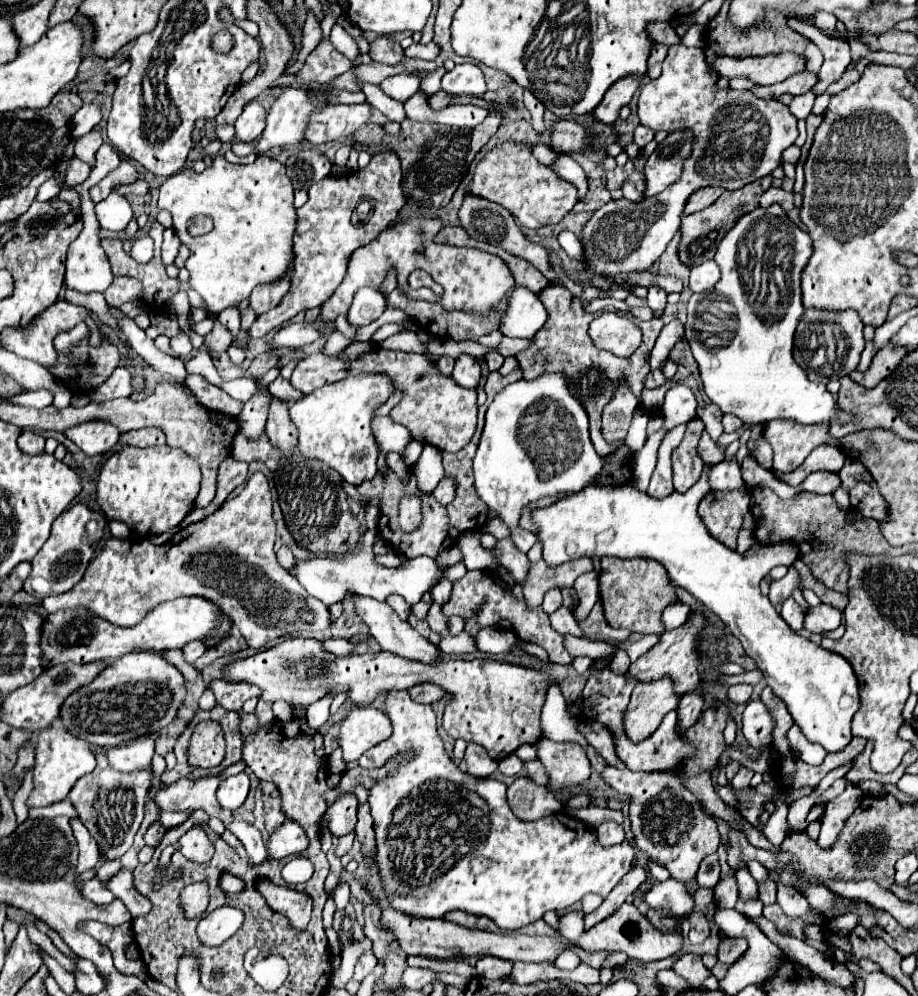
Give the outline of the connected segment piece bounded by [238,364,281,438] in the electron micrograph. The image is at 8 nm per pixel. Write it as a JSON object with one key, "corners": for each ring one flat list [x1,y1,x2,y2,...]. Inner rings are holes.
{"corners":[[281,365,275,366,260,378,260,394,250,398,242,412,238,414,238,434,246,438,260,438,266,430,266,420,270,412,268,385,280,375]]}

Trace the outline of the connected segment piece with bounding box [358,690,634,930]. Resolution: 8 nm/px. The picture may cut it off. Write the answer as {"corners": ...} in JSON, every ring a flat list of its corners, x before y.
{"corners":[[392,690,388,692,388,700,386,700,386,714,388,718,392,720,392,726,394,726,394,734,380,742,378,746,370,748,364,756,360,756,358,764,362,768,369,769,369,767,382,767,386,764,386,760,390,756,394,756,396,752,412,752,414,758,398,768,396,772,392,772,386,780,380,780,372,786,370,790,370,808,372,808,372,818,374,818,374,830,378,832,378,874,380,874,380,880,382,880,382,886,384,886,384,894,386,894,386,900,390,904,390,908,410,916,410,918,420,918,420,920,430,920,430,918,442,918,446,912,452,912,452,910,464,910,468,914,474,914,474,916,486,916,490,918,496,926,500,926,502,930,518,930,522,926,528,926,536,920,540,920,548,910,564,910,564,908,570,908,574,902,582,900,584,894,588,892,594,892,594,894,600,894,602,898,606,898,614,886,620,882,620,878,630,870,632,866,632,860,634,860,634,850,628,842,622,842,618,846,610,846,610,848,602,848,598,842,596,842,596,832,592,828,588,828,586,824,582,824,578,818,570,816,570,814,550,814,550,816,544,816,536,822,524,822,520,818,514,816,514,812,510,810,508,806,508,800,506,800,506,784,488,776,488,778,474,778,466,772,462,772,450,758,448,754,444,752,444,744,438,736,438,730,436,730,436,716,432,712,430,706,424,706,424,704,416,704,412,702,410,694,406,690]]}

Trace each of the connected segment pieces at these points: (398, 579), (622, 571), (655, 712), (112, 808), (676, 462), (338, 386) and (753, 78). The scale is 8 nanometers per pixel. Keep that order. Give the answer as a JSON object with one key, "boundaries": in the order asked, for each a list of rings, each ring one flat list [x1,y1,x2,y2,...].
{"boundaries":[[[368,530,364,536,364,546,360,552,348,556,348,558,310,558,310,560,296,560,290,572,298,578,298,582,308,590,310,596,326,602,326,606,340,602,350,592,368,594,376,600,386,600,390,594,400,594,410,606,414,606,424,592,430,590,434,580,444,580,448,568,440,568,434,558,418,556,414,560,406,560,398,568,386,568,378,566,375,562,373,545,380,539,378,530]],[[602,558,600,574,600,594,604,604,604,616,612,628,626,628,642,634,662,634,660,614,666,604,676,600,674,590,670,588,670,578,662,564,654,560,620,560,620,558]],[[672,678,640,682,634,688,630,706,624,716,626,734,632,738,632,742,640,742,642,738,650,736,662,722,664,714,678,708,680,698,682,696,674,694]],[[98,752,96,758,96,768,74,784,74,790,70,790,68,798,84,826,98,842,102,860,116,860,122,858,122,854,132,846,134,834,142,824,152,770,140,770,138,774,118,774,116,770,110,770,104,752]],[[694,418,688,422,684,440,672,452,672,470,674,470,674,488,678,492,686,492,698,478,702,470,702,458,698,454,700,434,704,430,704,422]],[[350,374,340,382,326,384,290,406,290,418,300,432,298,448,306,458,320,460,338,470,350,484,376,476,378,448,372,434,376,410,392,396,394,380,388,374]],[[768,54,768,56,760,56,760,58,718,58,718,56,708,56,710,66,714,66,724,78,748,78,752,84,778,84,782,80,786,80,788,76,802,72,804,64,806,64,806,56,798,58,798,54]]]}

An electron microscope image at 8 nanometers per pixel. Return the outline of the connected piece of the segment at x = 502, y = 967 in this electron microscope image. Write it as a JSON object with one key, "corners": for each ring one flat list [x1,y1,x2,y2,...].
{"corners":[[482,956,482,958,478,958,476,970,478,970,478,976,484,976,484,978,490,978,490,980,496,980,496,978,504,978,506,974,510,974,512,964,506,962,506,960,502,960,502,958]]}

